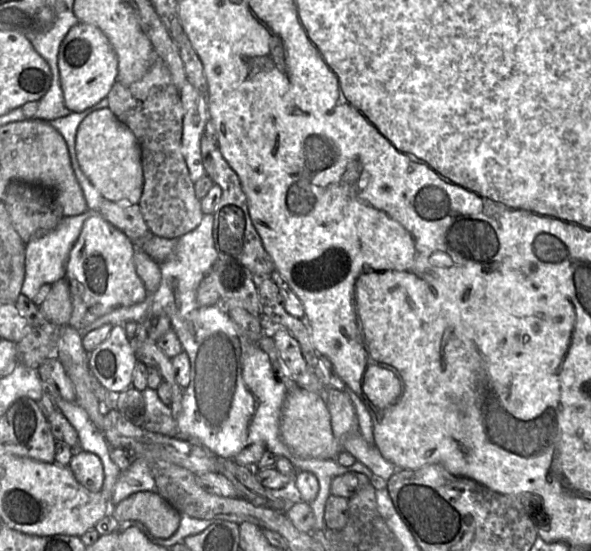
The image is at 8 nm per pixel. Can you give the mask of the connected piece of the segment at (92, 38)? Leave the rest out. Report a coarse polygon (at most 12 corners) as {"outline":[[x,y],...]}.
{"outline":[[79,22],[60,44],[66,107],[107,97],[118,60],[98,27]]}

